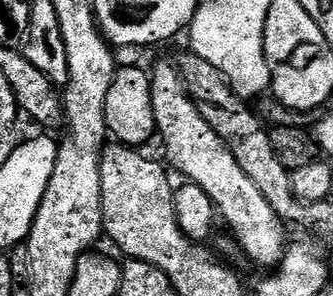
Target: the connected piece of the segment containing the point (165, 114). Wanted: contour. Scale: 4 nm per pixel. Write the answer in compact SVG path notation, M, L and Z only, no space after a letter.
M173 60L160 62L150 73L150 86L156 133L160 141L162 137L162 145L166 148L165 160L171 166L174 164L186 176L183 178L189 184L200 187L204 195L212 199L217 216L226 220L239 245L256 264L281 266L288 248L287 226L276 215L276 211L272 211L268 199L260 195L260 187L256 187L248 175L244 175L240 163L236 163L236 155L232 155L224 139L220 139L220 135L208 127L204 115L200 115L196 103L190 98L186 78L177 64Z

